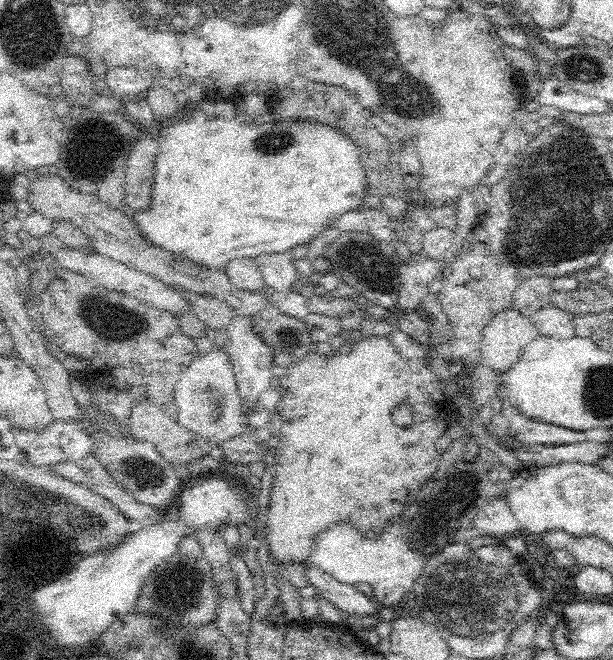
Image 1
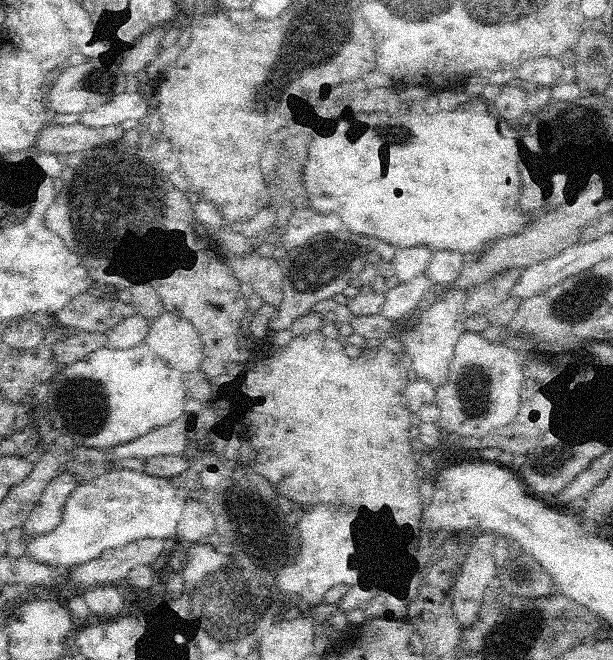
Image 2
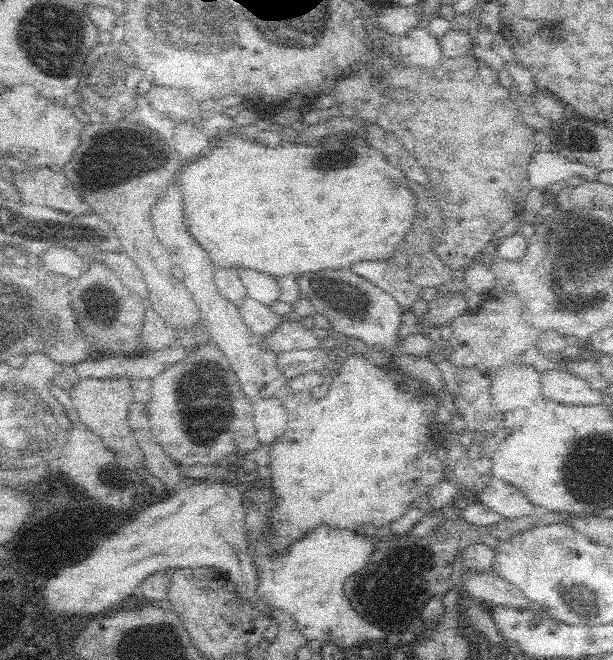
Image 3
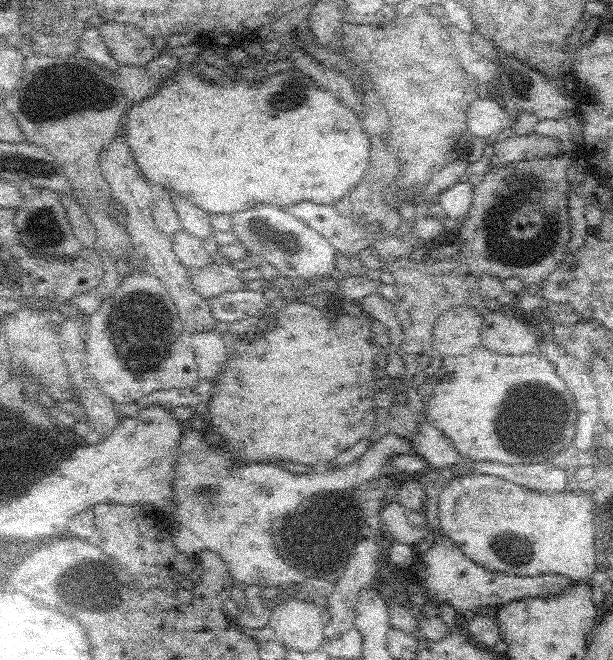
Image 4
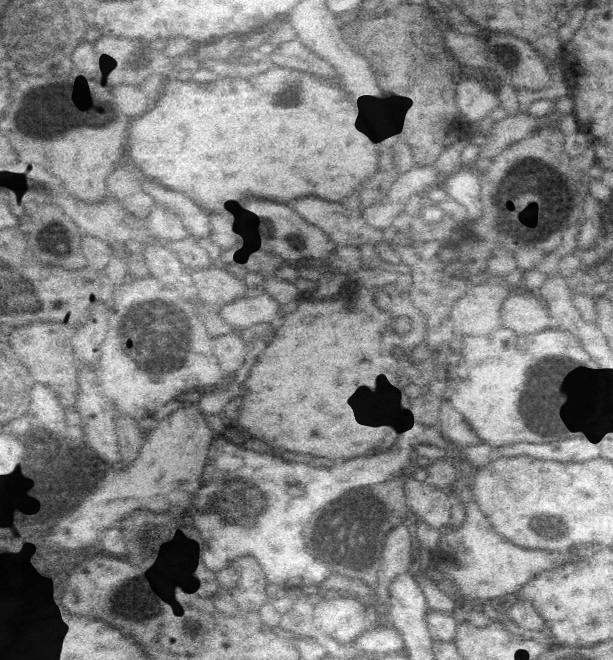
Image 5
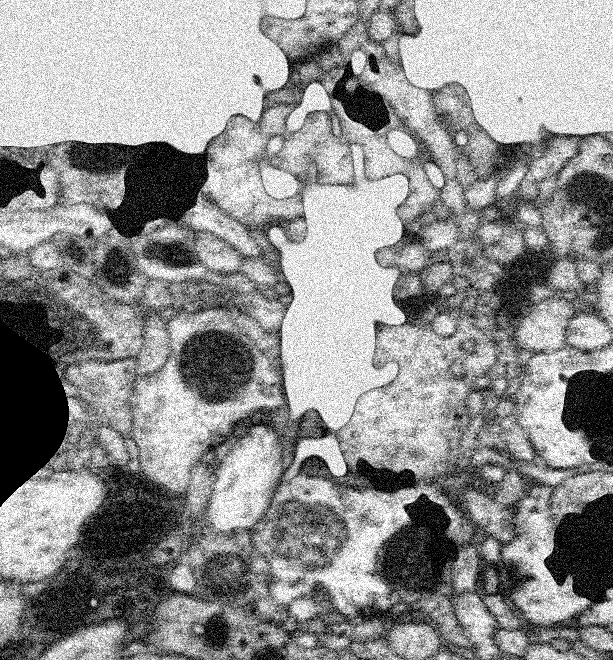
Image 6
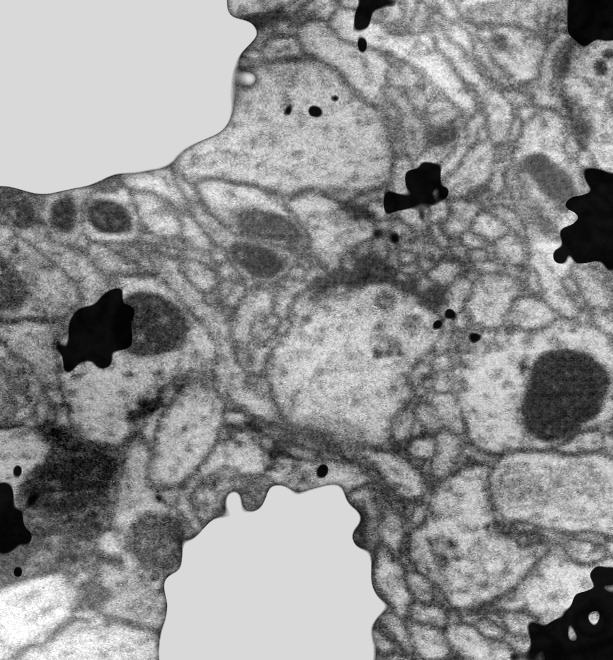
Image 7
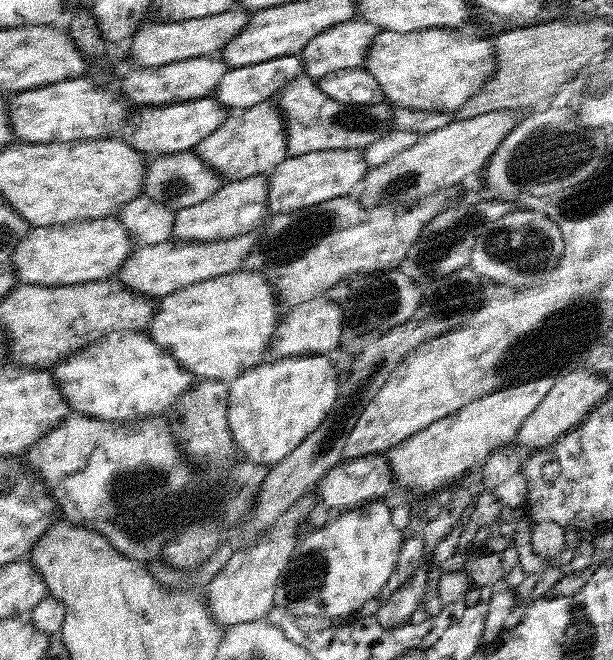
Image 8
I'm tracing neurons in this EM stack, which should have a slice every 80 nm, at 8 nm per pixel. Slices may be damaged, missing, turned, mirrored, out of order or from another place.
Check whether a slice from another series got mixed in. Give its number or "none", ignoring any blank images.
8

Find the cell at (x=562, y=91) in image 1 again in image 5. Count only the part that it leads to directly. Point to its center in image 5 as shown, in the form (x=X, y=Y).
(x=476, y=101)

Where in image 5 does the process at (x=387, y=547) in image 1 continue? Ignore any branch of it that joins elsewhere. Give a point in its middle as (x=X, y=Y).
(x=251, y=505)

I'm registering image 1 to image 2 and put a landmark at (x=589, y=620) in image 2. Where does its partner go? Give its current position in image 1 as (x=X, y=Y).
(x=112, y=633)

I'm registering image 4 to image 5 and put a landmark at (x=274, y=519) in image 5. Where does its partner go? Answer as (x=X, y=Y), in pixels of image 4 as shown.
(x=242, y=516)

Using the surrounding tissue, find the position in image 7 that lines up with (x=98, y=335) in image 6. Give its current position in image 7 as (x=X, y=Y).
(x=37, y=295)

